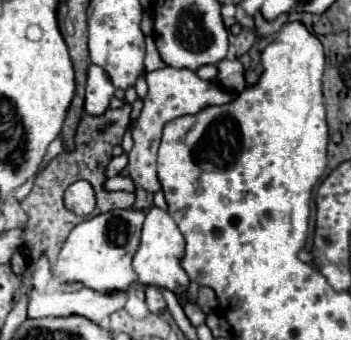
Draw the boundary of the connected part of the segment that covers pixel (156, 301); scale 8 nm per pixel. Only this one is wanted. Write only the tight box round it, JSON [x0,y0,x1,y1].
[145,287,167,313]

